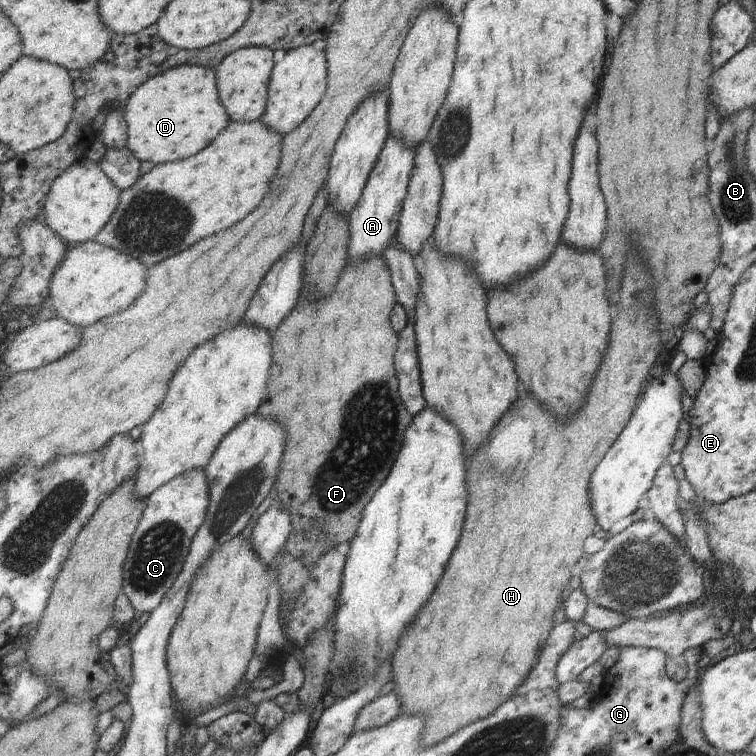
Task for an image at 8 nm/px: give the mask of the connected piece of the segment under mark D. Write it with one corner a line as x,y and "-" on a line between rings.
196,65
179,66
151,78
132,93
123,112
128,125
126,147
140,162
154,165
200,154
231,122
219,95
215,70

